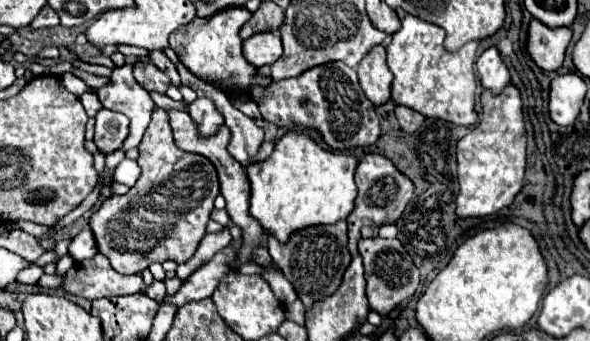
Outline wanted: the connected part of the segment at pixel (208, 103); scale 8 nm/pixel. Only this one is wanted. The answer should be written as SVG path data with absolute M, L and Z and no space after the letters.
M197 99L195 103L191 103L189 115L197 125L199 137L213 137L219 131L219 127L225 123L223 115L217 111L211 99Z

